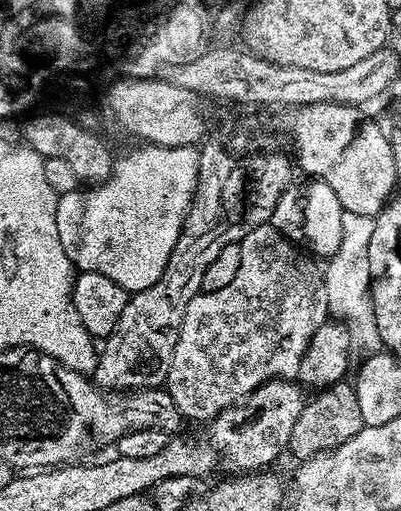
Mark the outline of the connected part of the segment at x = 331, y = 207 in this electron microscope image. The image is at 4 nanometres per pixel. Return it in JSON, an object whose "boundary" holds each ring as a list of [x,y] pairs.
{"boundary":[[[316,181],[305,182],[309,183],[298,182],[289,186],[283,197],[279,197],[279,205],[275,205],[271,222],[273,228],[290,243],[300,245],[314,256],[330,257],[339,249],[345,210],[339,205],[339,197],[335,197],[335,189],[331,189],[331,185]]]}

